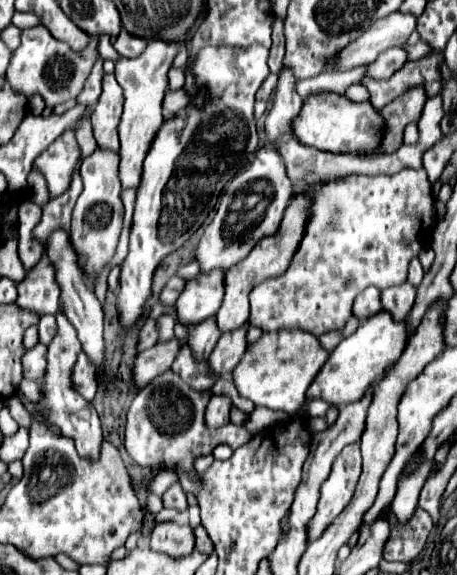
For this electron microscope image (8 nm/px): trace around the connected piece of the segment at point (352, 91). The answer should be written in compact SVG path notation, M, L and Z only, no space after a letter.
M355 84L350 86L347 89L345 95L354 102L368 101L370 98L368 90L361 84Z

